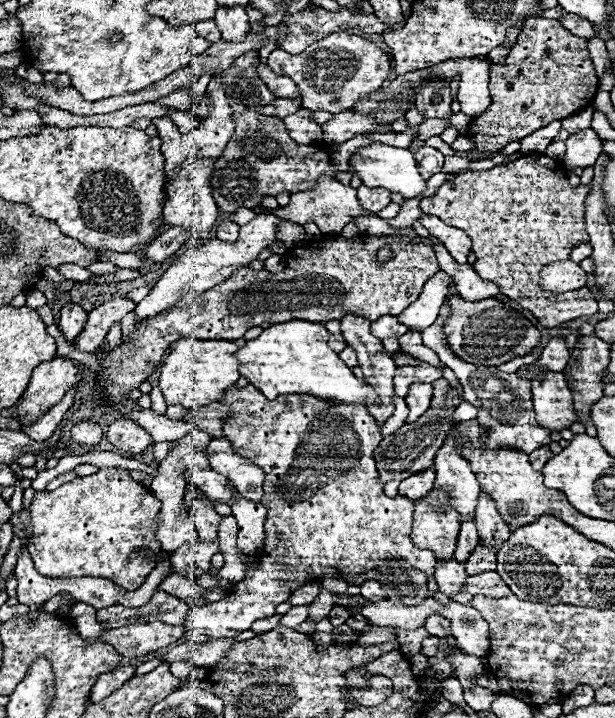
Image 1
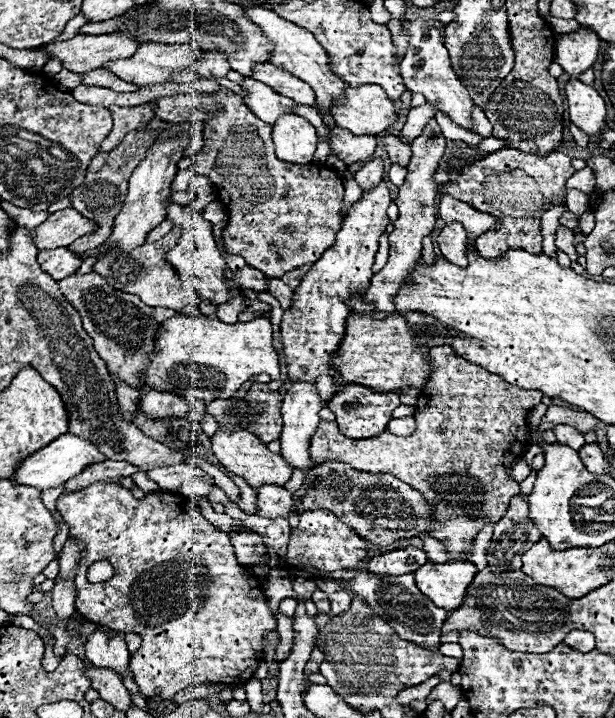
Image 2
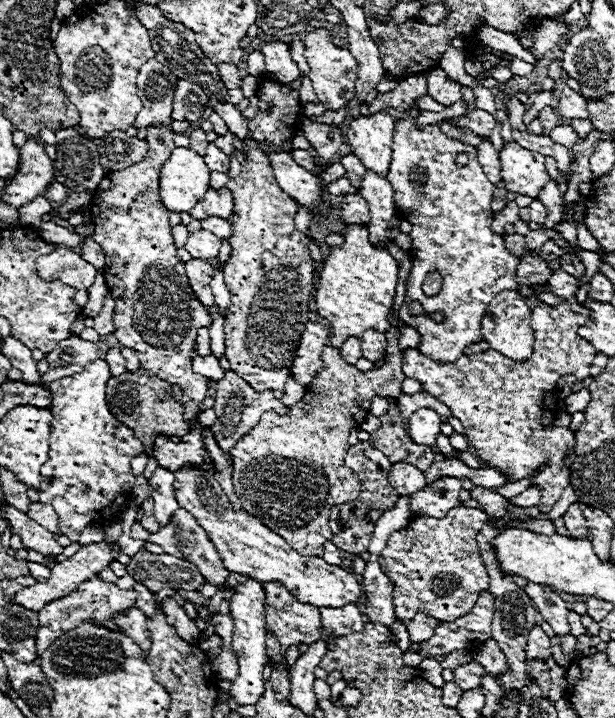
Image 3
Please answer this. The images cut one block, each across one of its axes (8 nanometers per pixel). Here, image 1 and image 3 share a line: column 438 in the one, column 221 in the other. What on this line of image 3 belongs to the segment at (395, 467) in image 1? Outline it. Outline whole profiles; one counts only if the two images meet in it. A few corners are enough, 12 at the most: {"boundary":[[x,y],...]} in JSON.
{"boundary":[[232,370],[218,380],[212,432],[224,452],[266,410],[286,412]]}

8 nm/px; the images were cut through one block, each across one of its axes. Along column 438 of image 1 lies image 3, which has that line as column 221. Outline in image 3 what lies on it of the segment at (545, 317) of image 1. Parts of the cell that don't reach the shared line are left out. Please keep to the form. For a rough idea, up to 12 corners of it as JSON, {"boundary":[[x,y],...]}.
{"boundary":[[208,188],[208,194],[188,212],[194,220],[234,212],[230,190]]}

